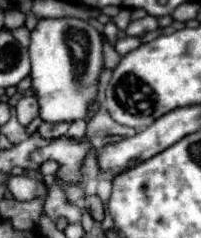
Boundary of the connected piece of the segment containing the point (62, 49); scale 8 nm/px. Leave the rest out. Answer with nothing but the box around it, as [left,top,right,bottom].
[30,17,102,121]

